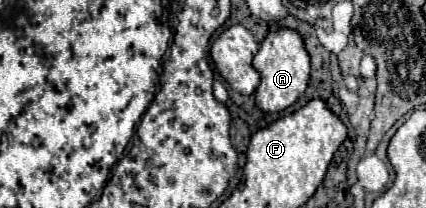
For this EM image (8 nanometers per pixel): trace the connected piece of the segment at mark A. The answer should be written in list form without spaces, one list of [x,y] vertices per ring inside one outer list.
[[[279,27],[275,31],[269,31],[263,43],[259,45],[259,51],[253,59],[253,67],[261,73],[261,85],[257,87],[255,93],[259,109],[275,113],[293,105],[309,83],[309,53],[305,49],[301,33],[289,27]]]

